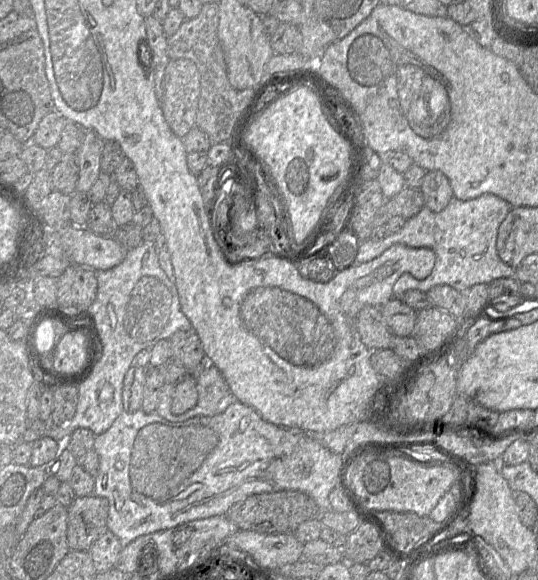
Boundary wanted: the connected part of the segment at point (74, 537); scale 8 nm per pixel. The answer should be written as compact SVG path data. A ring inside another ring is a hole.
M91 494L76 497L67 507L67 544L70 551L89 551L106 531L109 515L107 498Z

